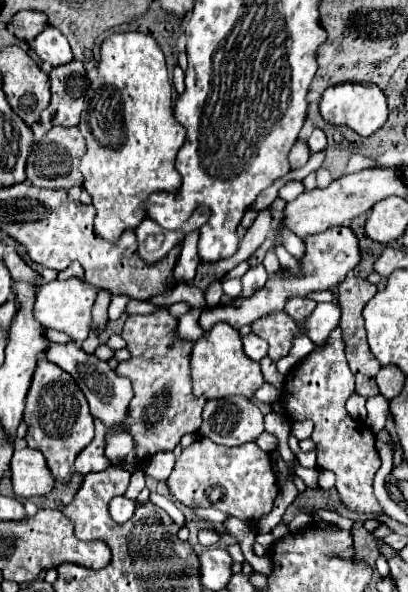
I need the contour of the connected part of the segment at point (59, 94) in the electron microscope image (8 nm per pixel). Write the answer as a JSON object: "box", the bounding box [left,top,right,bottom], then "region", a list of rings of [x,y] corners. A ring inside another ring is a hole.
{"box":[32,61,88,141],"region":[[[70,61],[50,71],[52,101],[42,111],[42,119],[32,125],[34,141],[40,141],[52,127],[74,127],[80,121],[84,105],[84,87],[88,87],[88,75],[82,61]]]}

